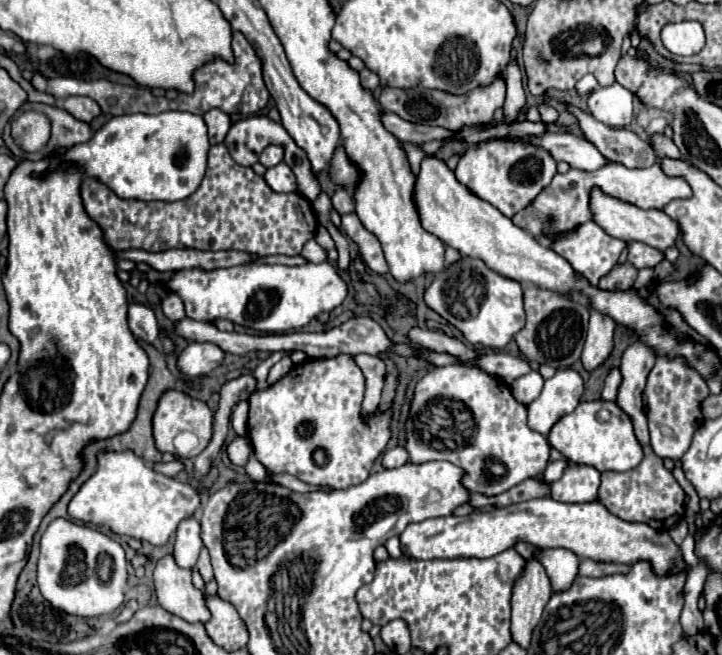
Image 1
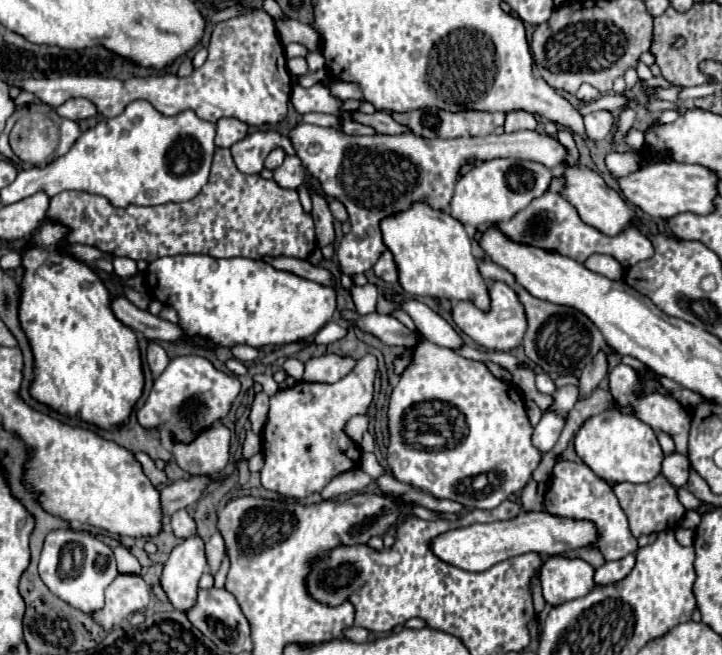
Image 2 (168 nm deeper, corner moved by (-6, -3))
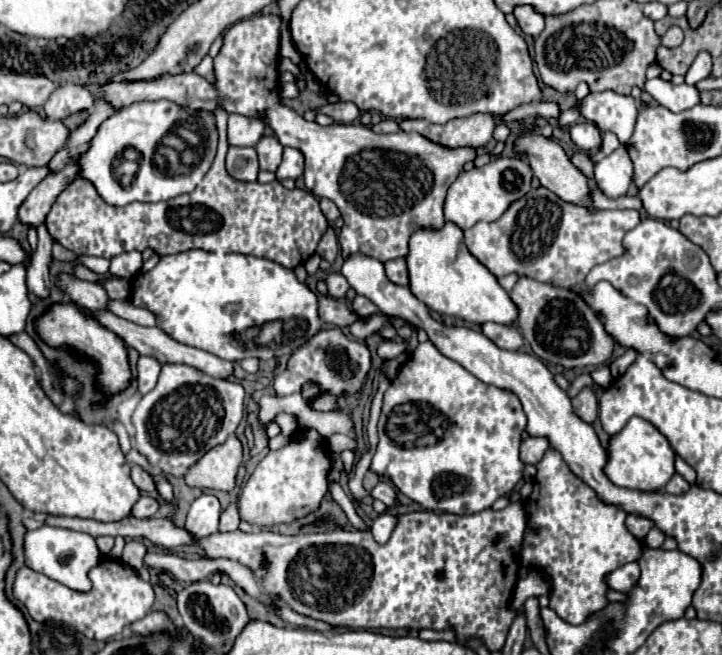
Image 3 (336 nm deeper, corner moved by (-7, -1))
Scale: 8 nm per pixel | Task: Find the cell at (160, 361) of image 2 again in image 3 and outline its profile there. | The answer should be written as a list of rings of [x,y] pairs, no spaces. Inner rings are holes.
[[[140,357],[138,361],[138,391],[144,395],[148,391],[154,389],[156,381],[158,381],[158,375],[160,375],[160,361],[154,359],[154,357]]]

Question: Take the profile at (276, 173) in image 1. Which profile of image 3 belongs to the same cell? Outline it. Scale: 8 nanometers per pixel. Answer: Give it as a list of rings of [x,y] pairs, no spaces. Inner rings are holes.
[[[284,147],[282,163],[276,171],[278,179],[298,179],[304,173],[304,155],[298,149]]]

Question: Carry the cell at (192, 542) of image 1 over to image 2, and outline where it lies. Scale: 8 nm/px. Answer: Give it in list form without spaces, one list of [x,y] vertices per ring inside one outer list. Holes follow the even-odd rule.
[[[179,509],[179,511],[175,511],[173,515],[171,515],[171,529],[173,529],[173,533],[177,535],[177,537],[187,537],[187,535],[193,535],[195,531],[197,531],[197,527],[195,527],[195,521],[193,521],[193,517],[185,511],[185,509]]]

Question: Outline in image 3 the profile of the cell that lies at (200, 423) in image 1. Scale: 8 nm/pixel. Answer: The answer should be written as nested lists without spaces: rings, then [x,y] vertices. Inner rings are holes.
[[[236,435],[228,437],[222,445],[216,445],[216,449],[210,449],[188,469],[184,475],[186,483],[190,487],[200,489],[220,489],[230,491],[236,483],[236,471],[242,463],[242,445]]]

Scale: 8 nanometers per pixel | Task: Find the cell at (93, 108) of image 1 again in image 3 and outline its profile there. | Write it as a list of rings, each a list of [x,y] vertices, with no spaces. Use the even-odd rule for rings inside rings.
[[[68,83],[68,85],[60,85],[52,93],[52,97],[46,101],[44,109],[46,109],[46,115],[50,119],[62,121],[62,119],[70,117],[72,113],[92,111],[92,105],[94,105],[94,97],[90,95],[88,89],[74,85],[74,83]]]

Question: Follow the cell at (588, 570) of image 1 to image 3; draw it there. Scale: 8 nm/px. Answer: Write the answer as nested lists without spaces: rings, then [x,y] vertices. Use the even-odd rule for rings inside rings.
[[[634,561],[634,563],[622,565],[622,567],[614,569],[612,573],[608,573],[608,575],[604,577],[604,581],[606,581],[606,585],[608,585],[610,589],[624,593],[624,591],[630,591],[630,589],[636,585],[638,577],[640,577],[640,569],[638,569],[638,563]]]

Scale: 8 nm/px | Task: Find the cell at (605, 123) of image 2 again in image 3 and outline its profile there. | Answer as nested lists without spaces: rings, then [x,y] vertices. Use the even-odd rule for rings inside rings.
[[[582,121],[582,123],[572,125],[570,135],[572,135],[572,141],[574,141],[576,149],[580,149],[580,151],[600,149],[602,133],[600,133],[600,129],[596,129],[596,125],[592,125],[592,121]]]

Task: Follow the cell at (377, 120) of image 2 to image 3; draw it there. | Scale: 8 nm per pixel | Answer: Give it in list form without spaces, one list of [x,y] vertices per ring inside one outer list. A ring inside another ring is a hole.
[[[336,103],[336,105],[324,105],[318,109],[320,113],[326,113],[334,117],[338,123],[354,123],[360,117],[360,109],[354,103]]]

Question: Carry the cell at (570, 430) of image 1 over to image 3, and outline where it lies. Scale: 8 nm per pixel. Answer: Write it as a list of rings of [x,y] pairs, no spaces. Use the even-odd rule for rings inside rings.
[[[632,417],[620,433],[608,439],[606,453],[608,461],[604,465],[604,473],[618,487],[636,491],[656,491],[662,489],[674,475],[674,451],[668,439],[652,423],[640,417]]]

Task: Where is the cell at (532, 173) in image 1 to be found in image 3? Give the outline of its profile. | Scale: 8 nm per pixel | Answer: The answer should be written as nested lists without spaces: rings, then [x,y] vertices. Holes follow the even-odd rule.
[[[498,157],[484,167],[462,171],[448,189],[444,217],[446,221],[456,223],[460,229],[470,229],[478,221],[498,221],[508,205],[512,205],[532,189],[532,177],[532,167],[524,157]]]

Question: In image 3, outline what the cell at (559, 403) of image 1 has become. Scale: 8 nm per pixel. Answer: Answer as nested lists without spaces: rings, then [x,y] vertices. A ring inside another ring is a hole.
[[[526,437],[520,447],[520,457],[524,463],[538,463],[548,447],[550,445],[544,441],[544,437]]]

